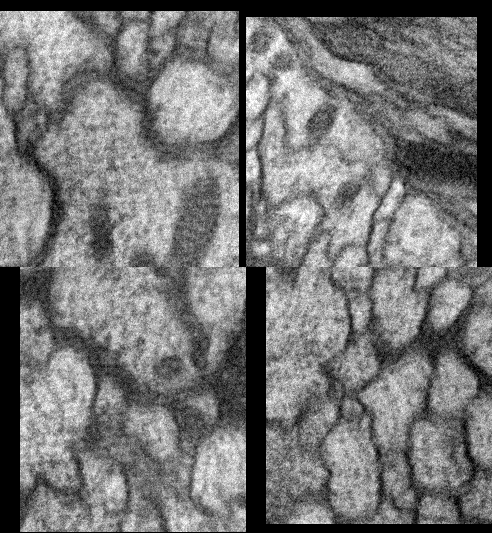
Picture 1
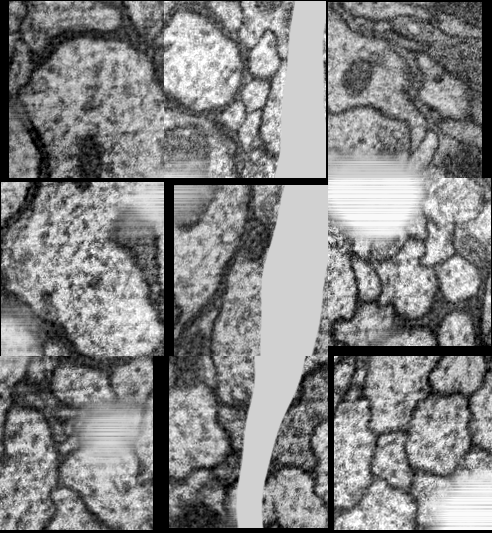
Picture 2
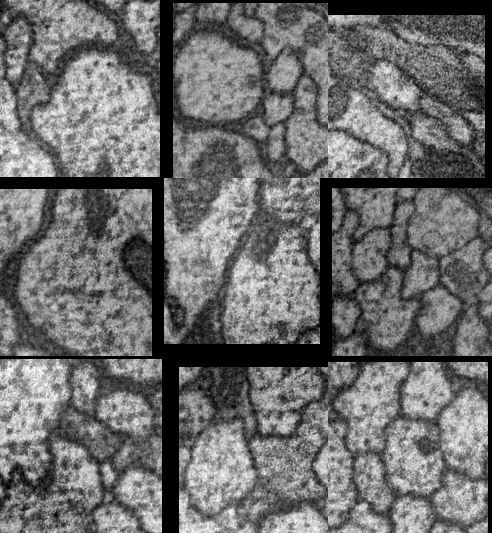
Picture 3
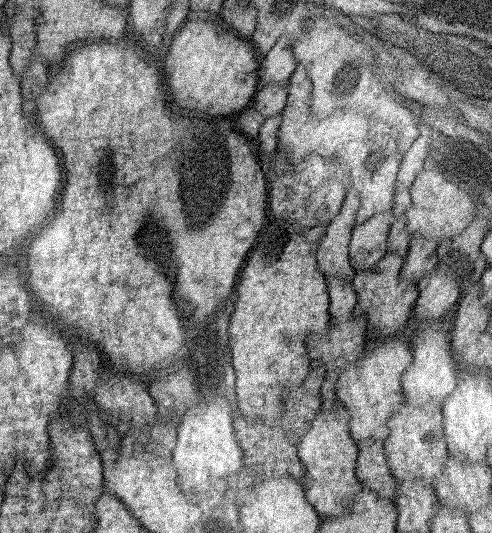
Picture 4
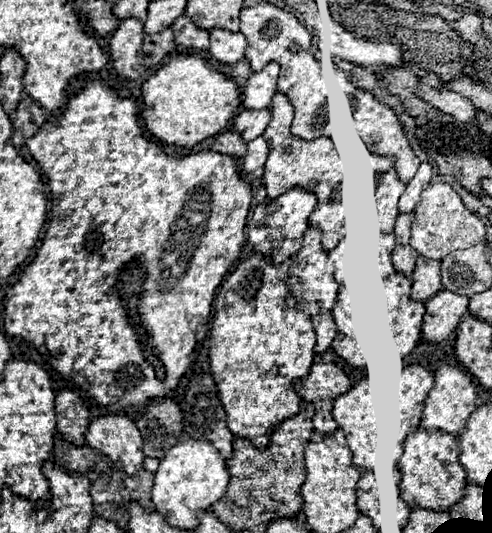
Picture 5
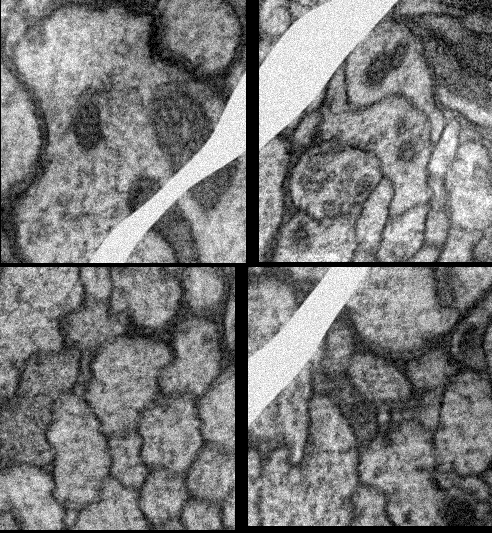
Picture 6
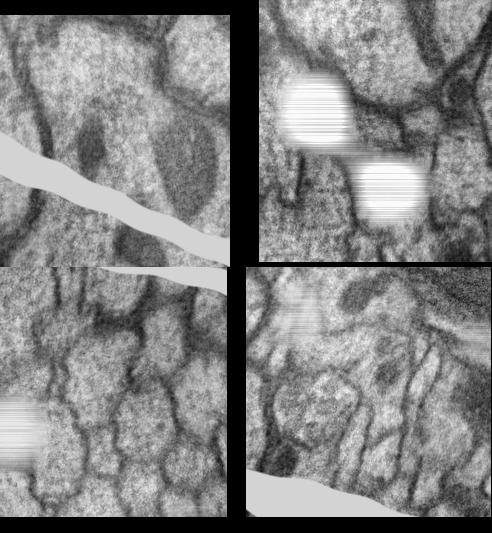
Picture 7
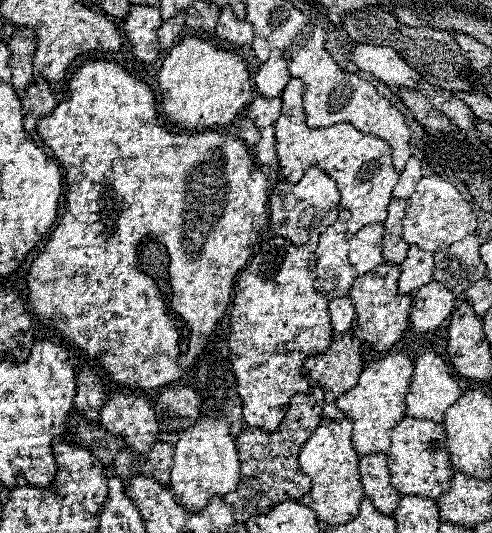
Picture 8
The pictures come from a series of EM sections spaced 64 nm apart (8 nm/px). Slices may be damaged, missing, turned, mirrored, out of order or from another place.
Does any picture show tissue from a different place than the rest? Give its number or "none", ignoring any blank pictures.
none

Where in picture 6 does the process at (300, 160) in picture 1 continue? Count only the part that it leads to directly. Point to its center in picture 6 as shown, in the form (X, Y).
(401, 138)

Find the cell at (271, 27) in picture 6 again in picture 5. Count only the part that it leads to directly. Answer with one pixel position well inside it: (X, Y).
(257, 96)

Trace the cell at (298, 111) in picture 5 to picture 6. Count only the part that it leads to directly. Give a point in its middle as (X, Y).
(379, 60)

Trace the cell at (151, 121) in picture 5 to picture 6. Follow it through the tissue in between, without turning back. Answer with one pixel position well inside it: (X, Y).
(196, 22)

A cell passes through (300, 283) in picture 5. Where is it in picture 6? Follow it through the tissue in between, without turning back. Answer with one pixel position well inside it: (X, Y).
(377, 213)

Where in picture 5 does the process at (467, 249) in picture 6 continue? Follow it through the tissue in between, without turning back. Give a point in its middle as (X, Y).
(427, 281)

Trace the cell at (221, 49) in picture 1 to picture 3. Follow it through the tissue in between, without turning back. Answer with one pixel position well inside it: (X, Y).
(247, 28)

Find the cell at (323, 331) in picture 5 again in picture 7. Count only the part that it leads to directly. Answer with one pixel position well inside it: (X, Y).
(70, 272)

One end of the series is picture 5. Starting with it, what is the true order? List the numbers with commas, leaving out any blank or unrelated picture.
5, 1, 8, 3, 4, 2, 7, 6

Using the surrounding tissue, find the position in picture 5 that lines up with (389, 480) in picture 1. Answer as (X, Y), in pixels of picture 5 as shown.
(364, 490)

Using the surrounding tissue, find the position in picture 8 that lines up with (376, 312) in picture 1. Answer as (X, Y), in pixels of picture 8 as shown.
(357, 321)

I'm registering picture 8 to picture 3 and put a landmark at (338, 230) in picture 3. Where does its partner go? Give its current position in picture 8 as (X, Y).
(335, 220)

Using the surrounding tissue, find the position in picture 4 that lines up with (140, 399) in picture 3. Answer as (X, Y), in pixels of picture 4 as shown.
(142, 396)

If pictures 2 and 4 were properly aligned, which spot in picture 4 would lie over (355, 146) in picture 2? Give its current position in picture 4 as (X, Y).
(343, 144)

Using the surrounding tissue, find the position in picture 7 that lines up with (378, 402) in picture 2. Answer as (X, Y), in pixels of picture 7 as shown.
(82, 405)

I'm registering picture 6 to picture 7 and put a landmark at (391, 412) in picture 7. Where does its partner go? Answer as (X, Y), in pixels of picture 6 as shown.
(413, 191)

